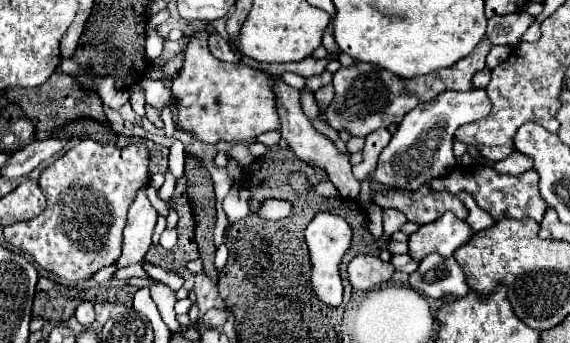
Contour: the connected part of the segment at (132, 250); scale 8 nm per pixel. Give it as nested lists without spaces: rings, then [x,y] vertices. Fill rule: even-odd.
[[[139,191],[129,207],[127,225],[123,229],[123,255],[117,259],[117,267],[129,267],[139,263],[151,247],[153,227],[157,223],[157,211],[147,199],[145,191]]]

